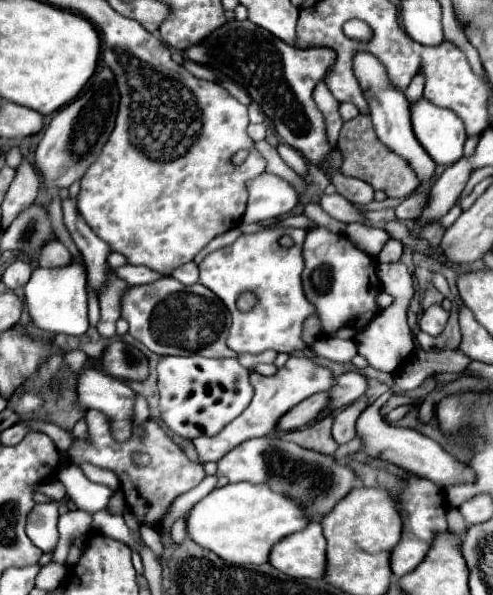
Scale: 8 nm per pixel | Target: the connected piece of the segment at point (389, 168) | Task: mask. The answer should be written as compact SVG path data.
M360 113L358 117L346 121L342 125L340 137L338 137L338 149L344 157L342 163L342 173L346 177L356 177L366 181L368 185L372 185L376 191L386 191L390 195L394 195L392 191L416 191L416 187L420 185L414 169L410 167L410 163L404 157L398 157L394 151L390 151L374 133L370 115Z

